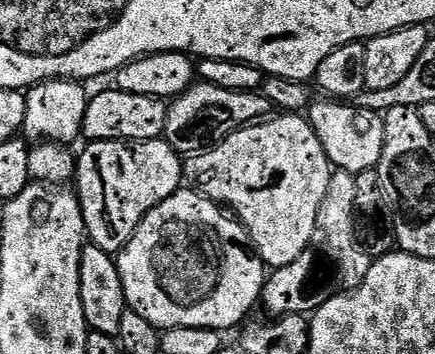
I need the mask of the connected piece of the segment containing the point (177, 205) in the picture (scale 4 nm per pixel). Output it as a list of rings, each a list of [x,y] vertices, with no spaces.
[[[179,190],[174,196],[167,198],[159,206],[155,206],[155,210],[151,210],[147,214],[147,218],[143,218],[143,222],[139,222],[137,233],[130,238],[127,246],[121,249],[116,261],[119,274],[123,278],[126,305],[135,314],[143,314],[143,318],[147,318],[147,322],[151,322],[159,330],[178,328],[179,326],[199,326],[200,328],[216,328],[218,330],[233,327],[236,329],[246,319],[244,316],[253,307],[255,309],[258,307],[267,275],[267,265],[257,255],[253,241],[249,238],[249,231],[241,225],[241,221],[230,215],[222,205],[216,204],[215,201],[208,200],[206,196],[192,190]]]

